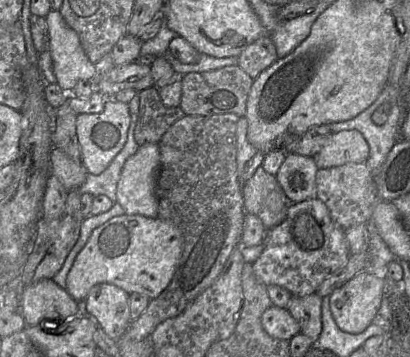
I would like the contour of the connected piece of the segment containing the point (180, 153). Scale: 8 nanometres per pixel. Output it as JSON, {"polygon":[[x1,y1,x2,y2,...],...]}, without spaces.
{"polygon":[[232,113,211,116,185,115,167,130,157,144,160,151,160,166,154,192,158,201,158,217,172,222,179,229,184,246,179,266,167,288,156,298,150,299,140,317,131,321,128,337,133,340,150,338,157,325,183,313,215,282,233,249,241,243,246,212,237,173,236,130,239,118]]}

